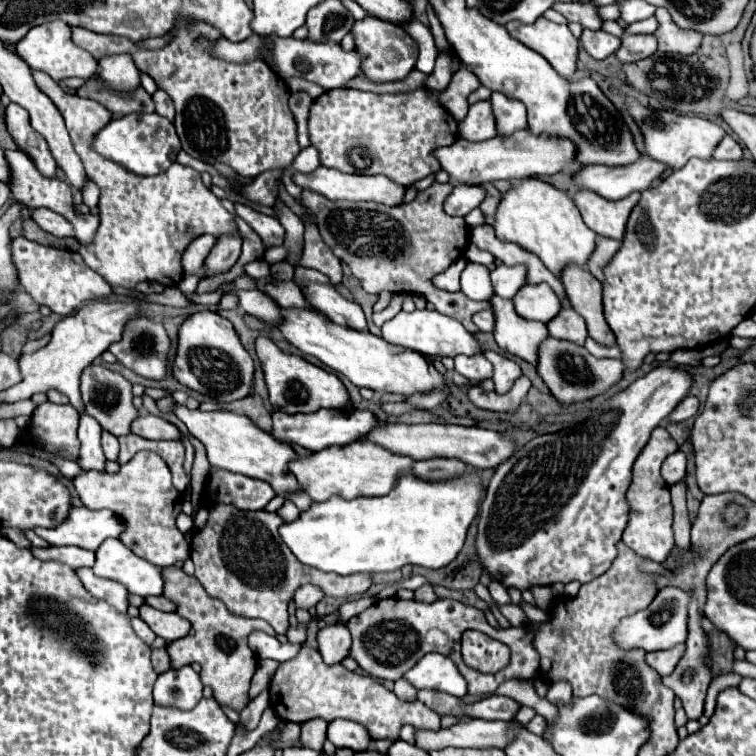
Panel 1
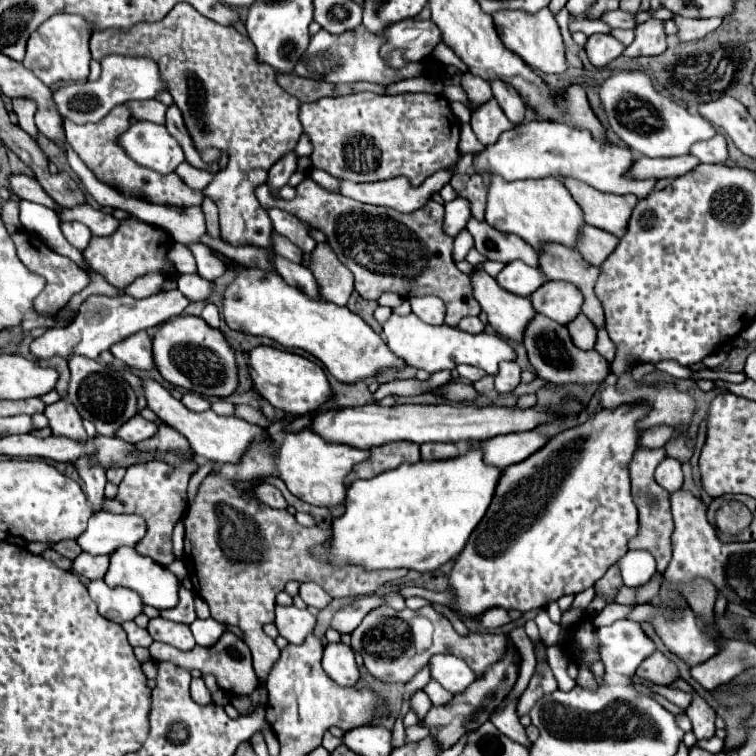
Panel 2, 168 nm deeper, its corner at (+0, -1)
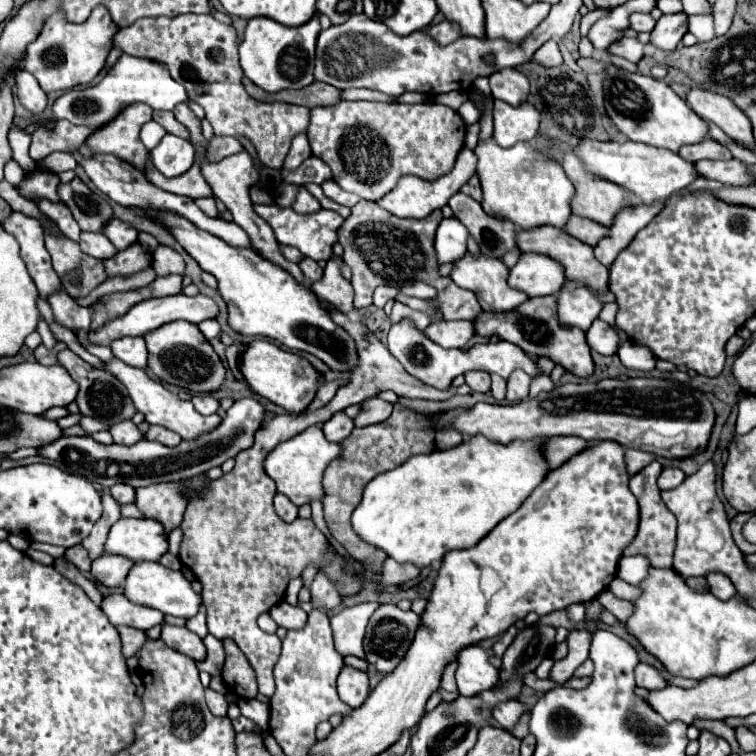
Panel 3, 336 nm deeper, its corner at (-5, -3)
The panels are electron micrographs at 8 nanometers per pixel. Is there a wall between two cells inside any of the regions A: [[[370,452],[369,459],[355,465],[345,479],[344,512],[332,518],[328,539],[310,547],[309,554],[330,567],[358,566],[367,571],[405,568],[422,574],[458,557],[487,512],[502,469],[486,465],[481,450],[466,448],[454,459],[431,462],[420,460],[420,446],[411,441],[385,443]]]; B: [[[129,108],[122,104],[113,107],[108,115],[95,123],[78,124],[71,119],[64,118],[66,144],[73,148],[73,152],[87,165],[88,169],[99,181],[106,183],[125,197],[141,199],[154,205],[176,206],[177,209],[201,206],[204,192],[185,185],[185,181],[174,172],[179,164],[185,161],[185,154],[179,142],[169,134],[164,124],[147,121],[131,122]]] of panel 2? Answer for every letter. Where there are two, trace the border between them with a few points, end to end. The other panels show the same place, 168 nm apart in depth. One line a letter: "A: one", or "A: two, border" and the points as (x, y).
A: two, border (419, 459), (417, 462), (403, 462), (368, 478), (355, 479), (346, 486)
B: two, border (131, 122), (116, 140), (123, 151), (134, 162), (156, 170), (159, 173), (173, 172)

